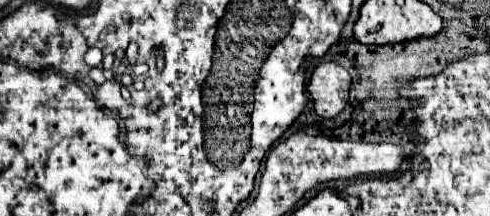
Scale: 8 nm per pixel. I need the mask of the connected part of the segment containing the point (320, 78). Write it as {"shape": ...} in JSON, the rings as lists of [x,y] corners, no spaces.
{"shape":[[[321,63],[307,85],[307,91],[313,99],[313,109],[319,117],[339,115],[349,99],[351,77],[337,63]]]}

